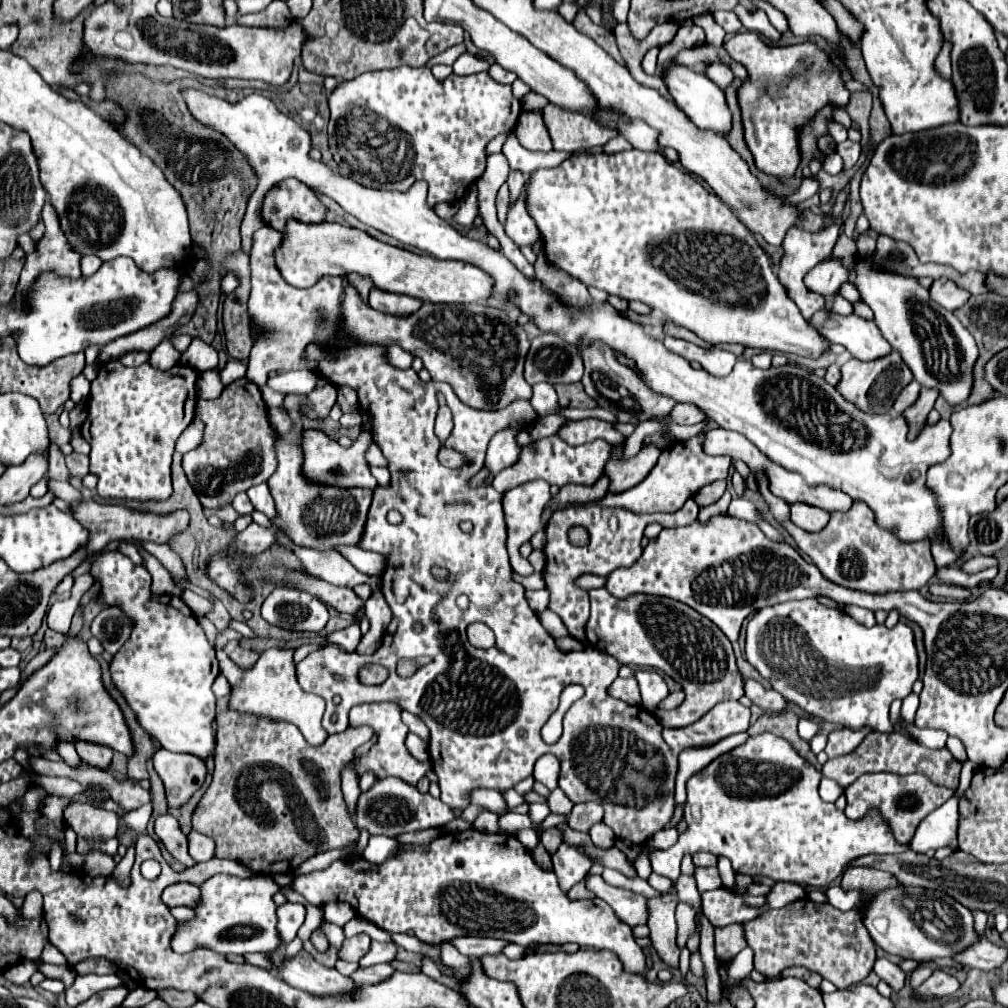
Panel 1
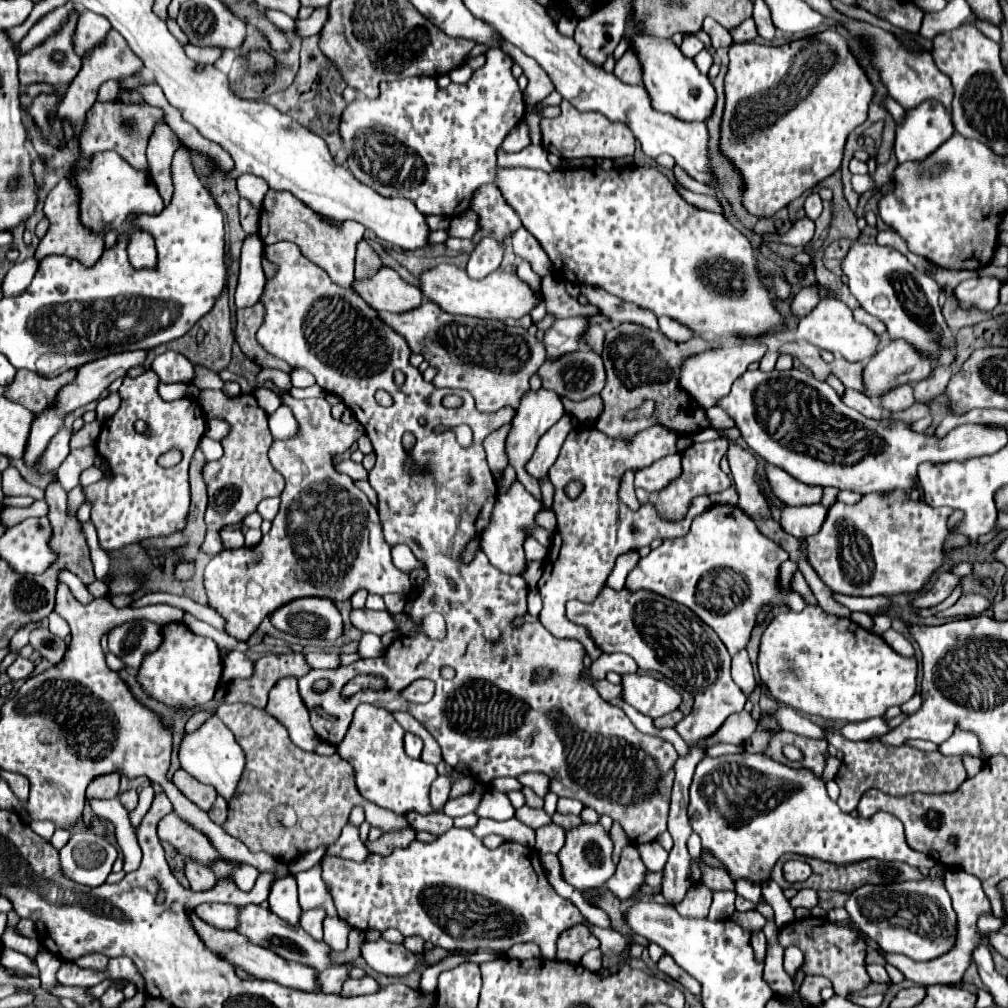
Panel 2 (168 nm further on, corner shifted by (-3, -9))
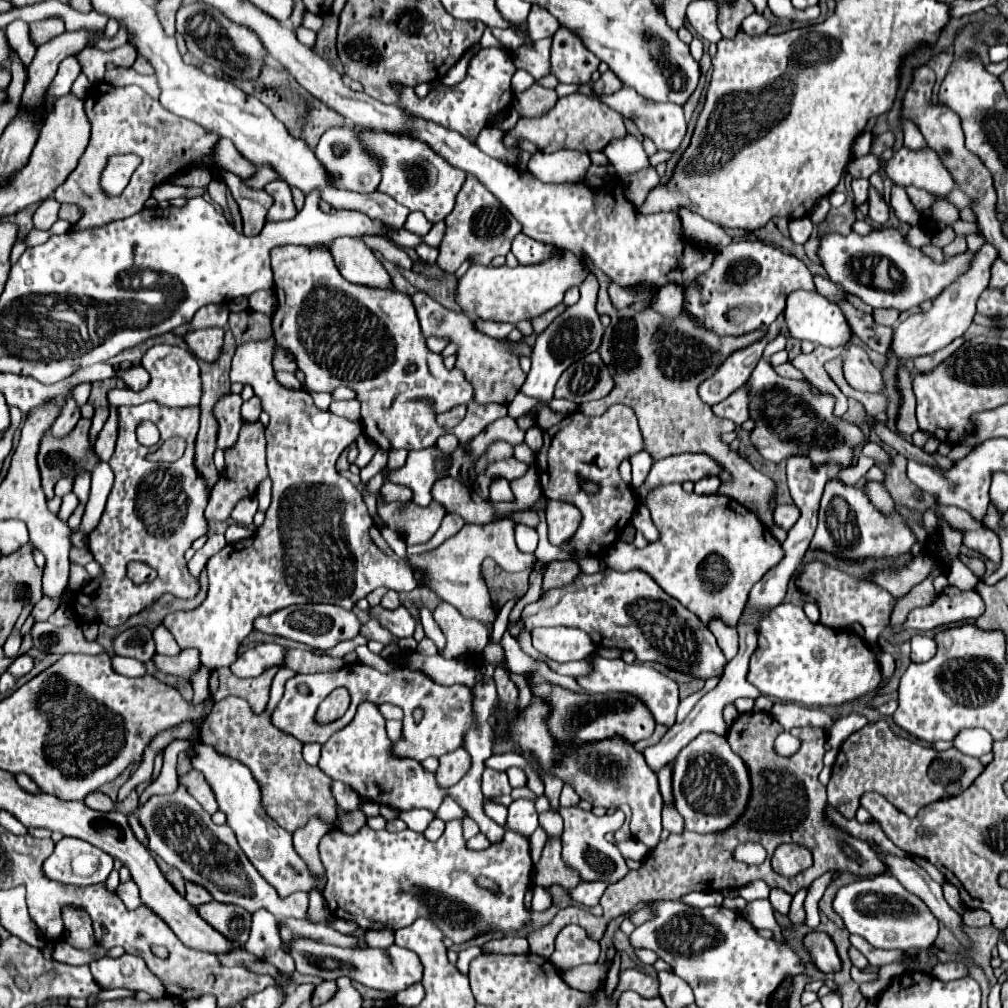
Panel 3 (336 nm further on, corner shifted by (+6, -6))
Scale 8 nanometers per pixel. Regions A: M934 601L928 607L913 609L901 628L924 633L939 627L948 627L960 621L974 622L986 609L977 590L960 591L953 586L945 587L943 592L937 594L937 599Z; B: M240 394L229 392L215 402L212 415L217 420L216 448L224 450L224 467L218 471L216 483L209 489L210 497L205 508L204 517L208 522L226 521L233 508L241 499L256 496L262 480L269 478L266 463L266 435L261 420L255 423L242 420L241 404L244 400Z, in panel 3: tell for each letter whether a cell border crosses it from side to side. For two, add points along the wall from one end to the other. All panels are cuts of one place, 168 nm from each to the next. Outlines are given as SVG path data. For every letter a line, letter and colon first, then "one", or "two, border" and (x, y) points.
A: one
B: two, border (242, 420), (235, 441), (223, 449)

